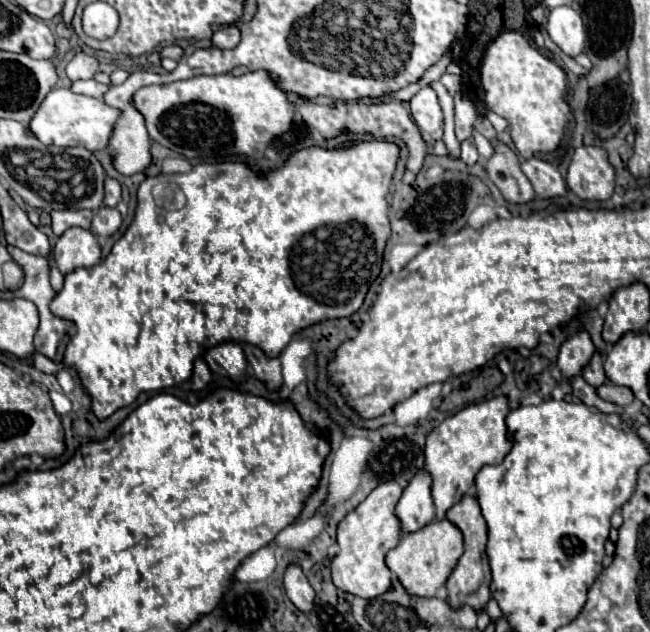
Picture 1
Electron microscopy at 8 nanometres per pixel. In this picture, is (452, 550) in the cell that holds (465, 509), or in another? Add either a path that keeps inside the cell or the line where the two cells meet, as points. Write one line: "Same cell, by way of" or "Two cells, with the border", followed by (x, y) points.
Two cells, with the border (444, 588), (447, 579), (458, 565), (458, 560), (460, 560), (464, 553), (462, 531), (446, 517)

